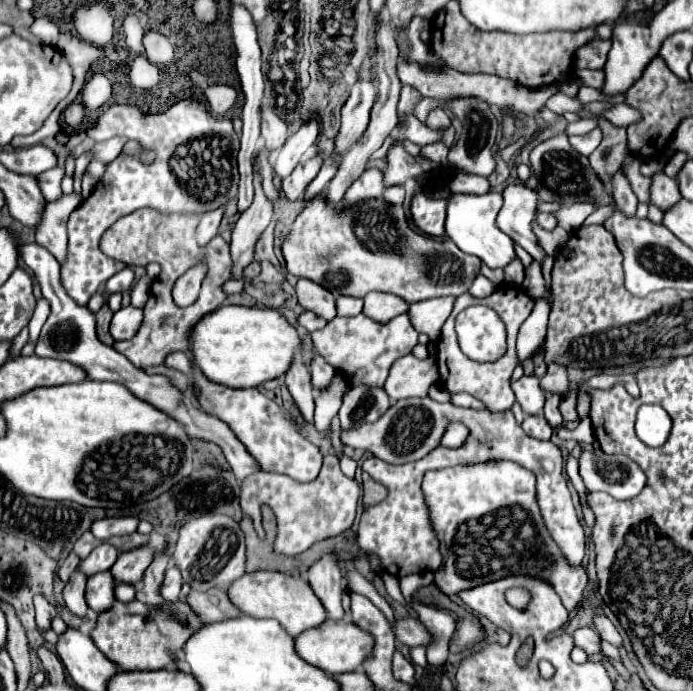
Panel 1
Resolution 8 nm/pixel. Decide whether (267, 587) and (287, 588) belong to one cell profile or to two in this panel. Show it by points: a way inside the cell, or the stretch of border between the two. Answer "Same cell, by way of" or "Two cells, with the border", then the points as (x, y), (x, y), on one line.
Same cell, by way of (277, 590)

